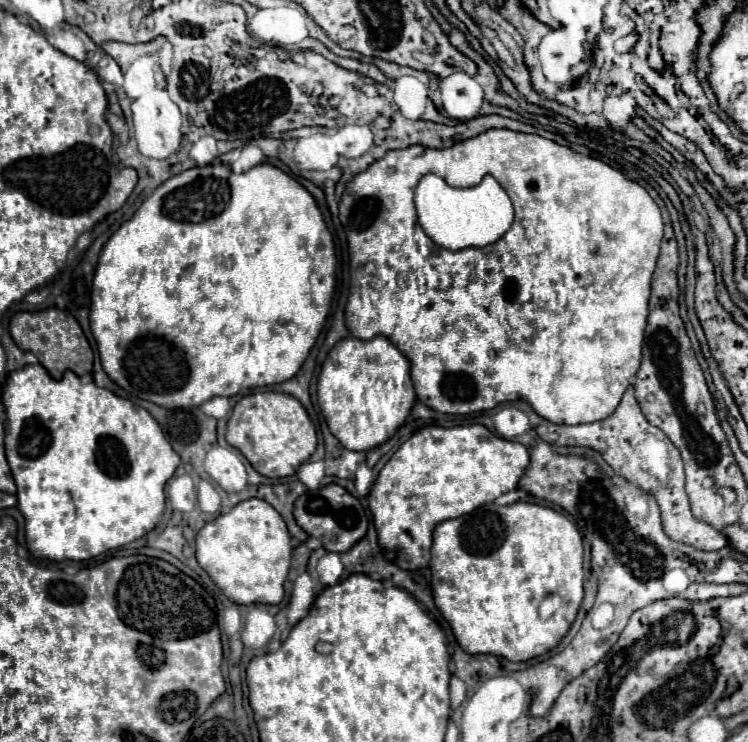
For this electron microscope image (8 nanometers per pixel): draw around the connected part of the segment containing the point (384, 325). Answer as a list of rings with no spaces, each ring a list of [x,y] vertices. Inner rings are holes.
[[[488,129],[472,139],[460,141],[448,149],[428,149],[428,147],[406,147],[398,151],[388,151],[382,159],[374,161],[366,171],[354,175],[354,179],[346,185],[346,191],[340,199],[340,223],[346,231],[348,253],[350,253],[350,295],[344,309],[346,327],[358,339],[372,339],[376,335],[388,337],[410,361],[412,365],[412,381],[416,389],[418,401],[426,403],[426,407],[450,413],[450,415],[468,415],[486,409],[494,409],[506,401],[526,401],[530,407],[544,419],[556,425],[580,425],[594,423],[598,419],[606,419],[606,415],[614,413],[614,407],[622,401],[624,391],[630,385],[630,379],[640,369],[640,351],[644,341],[644,327],[648,317],[648,297],[650,297],[650,281],[658,259],[658,249],[662,241],[662,215],[654,199],[648,195],[644,187],[626,179],[620,171],[602,163],[600,159],[592,159],[572,151],[570,147],[558,145],[540,135],[514,133],[510,129]],[[426,175],[442,175],[452,187],[476,187],[484,175],[492,175],[502,189],[512,199],[516,219],[510,231],[494,245],[482,249],[462,249],[448,251],[432,243],[432,239],[422,231],[416,221],[416,209],[412,203],[414,187]]]

